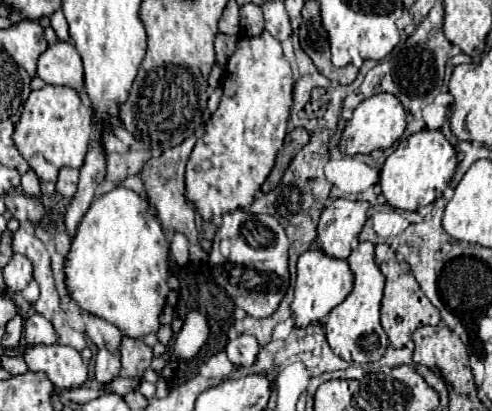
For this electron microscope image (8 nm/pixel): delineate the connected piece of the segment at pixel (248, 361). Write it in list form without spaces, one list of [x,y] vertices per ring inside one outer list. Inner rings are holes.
[[[239,335],[227,343],[225,351],[235,367],[253,367],[259,357],[259,343],[251,335]]]

